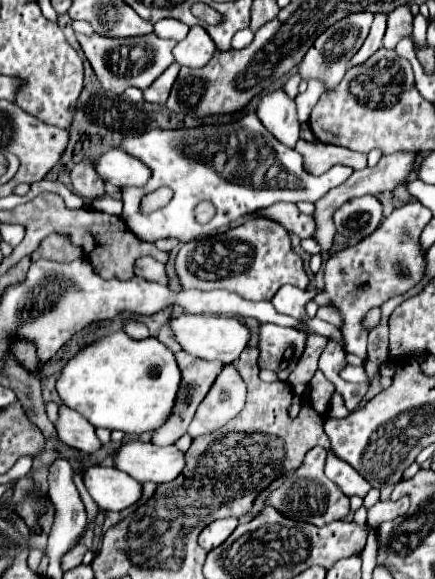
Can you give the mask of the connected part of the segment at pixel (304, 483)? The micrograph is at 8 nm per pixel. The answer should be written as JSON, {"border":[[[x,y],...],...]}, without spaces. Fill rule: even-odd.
{"border":[[[323,447],[311,449],[307,453],[305,461],[301,463],[301,467],[293,473],[293,477],[281,481],[279,487],[269,489],[269,493],[265,497],[265,505],[275,507],[289,519],[305,521],[305,523],[311,523],[317,527],[325,527],[337,519],[345,519],[345,515],[349,513],[349,497],[333,481],[329,481],[325,477],[325,473],[323,473],[325,457],[327,457],[327,451]]]}

